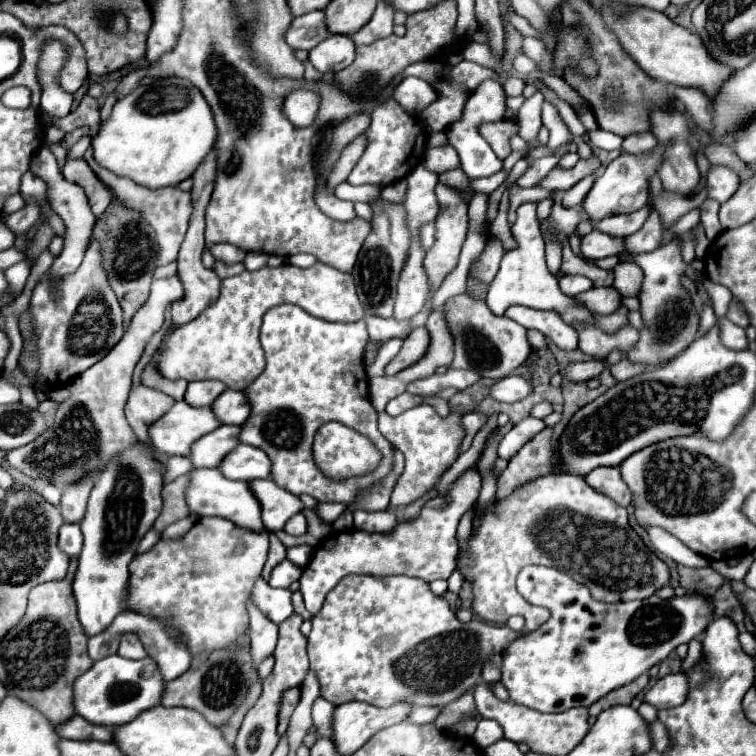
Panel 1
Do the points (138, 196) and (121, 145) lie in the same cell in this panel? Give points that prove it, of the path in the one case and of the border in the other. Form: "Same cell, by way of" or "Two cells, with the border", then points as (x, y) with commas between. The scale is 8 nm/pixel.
Two cells, with the border (98, 161), (99, 165), (102, 165), (106, 170), (112, 171), (115, 175), (132, 179), (140, 186), (148, 187), (149, 189), (164, 187)

